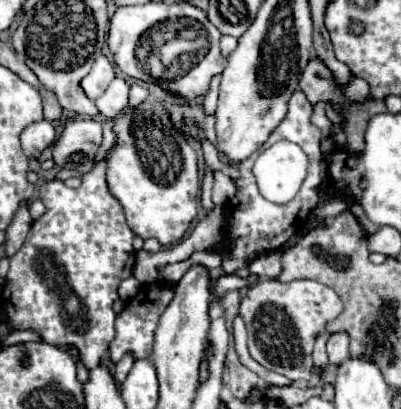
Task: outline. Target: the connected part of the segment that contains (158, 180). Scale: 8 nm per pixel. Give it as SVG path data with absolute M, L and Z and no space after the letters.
M142 102L138 108L128 108L114 124L116 146L106 160L106 182L110 194L122 204L126 222L130 230L140 236L142 240L156 238L162 246L174 246L186 234L190 222L196 218L198 212L198 164L196 152L180 134L170 120L170 114L162 102Z

